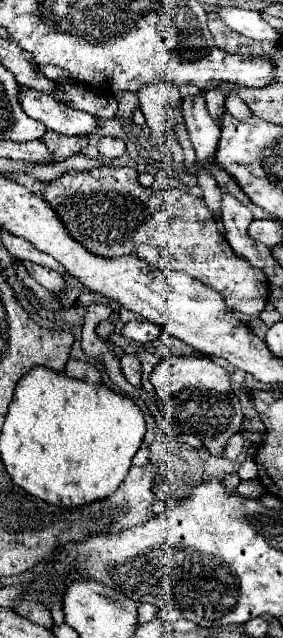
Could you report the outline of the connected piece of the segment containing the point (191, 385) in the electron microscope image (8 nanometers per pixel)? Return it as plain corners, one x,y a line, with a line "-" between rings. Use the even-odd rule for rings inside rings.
169,356
153,368
151,384
159,400
159,412
185,434
197,436
213,456
219,456
227,440
241,428
241,404
231,390
229,374
209,358

